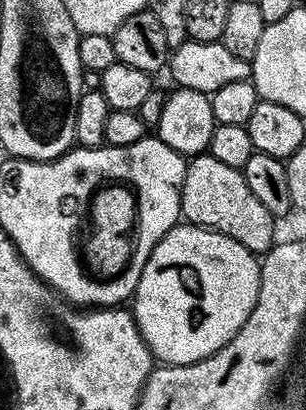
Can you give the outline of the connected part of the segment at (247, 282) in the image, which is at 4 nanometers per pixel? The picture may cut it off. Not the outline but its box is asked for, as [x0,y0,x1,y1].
[133,222,259,365]

